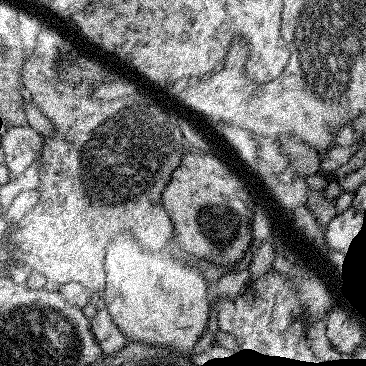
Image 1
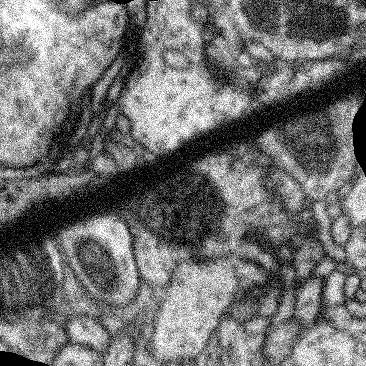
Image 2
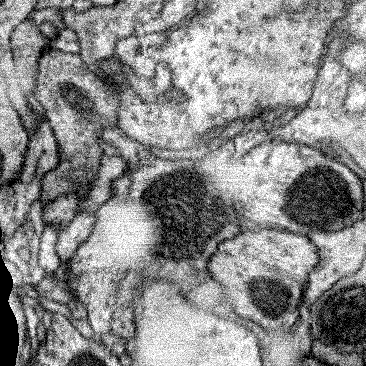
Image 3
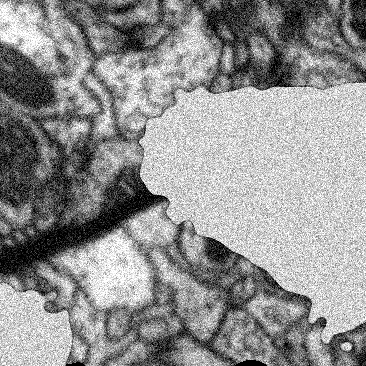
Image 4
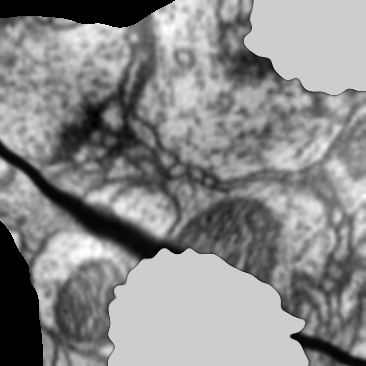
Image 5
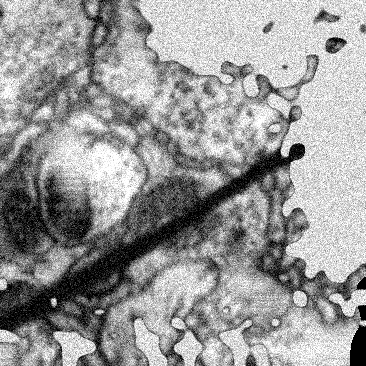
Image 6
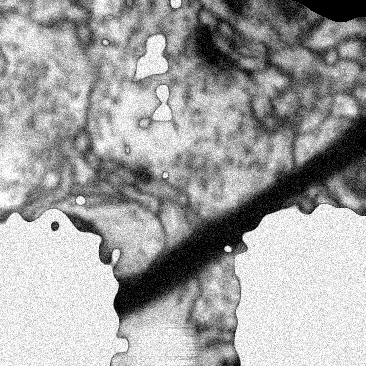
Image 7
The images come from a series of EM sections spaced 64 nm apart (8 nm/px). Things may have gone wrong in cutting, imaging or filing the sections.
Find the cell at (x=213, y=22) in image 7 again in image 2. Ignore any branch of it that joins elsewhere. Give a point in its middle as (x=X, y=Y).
(x=259, y=52)

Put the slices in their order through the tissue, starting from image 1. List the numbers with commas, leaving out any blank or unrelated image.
1, 3, 7, 6, 5, 2, 4

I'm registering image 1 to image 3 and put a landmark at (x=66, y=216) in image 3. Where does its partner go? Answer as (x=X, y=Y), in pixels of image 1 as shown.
(x=15, y=186)

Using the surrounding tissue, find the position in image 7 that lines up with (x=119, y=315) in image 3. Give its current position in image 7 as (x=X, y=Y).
(x=202, y=307)

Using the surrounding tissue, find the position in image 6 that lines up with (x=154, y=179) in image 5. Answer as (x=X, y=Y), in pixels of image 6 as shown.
(x=118, y=136)

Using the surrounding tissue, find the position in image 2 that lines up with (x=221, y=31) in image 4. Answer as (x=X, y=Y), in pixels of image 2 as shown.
(x=125, y=75)

